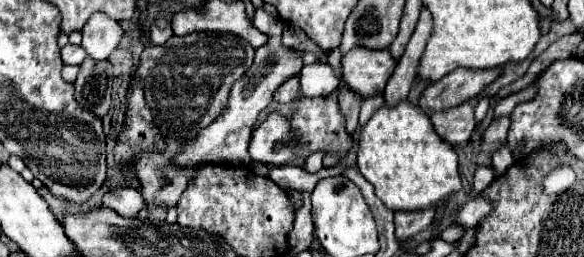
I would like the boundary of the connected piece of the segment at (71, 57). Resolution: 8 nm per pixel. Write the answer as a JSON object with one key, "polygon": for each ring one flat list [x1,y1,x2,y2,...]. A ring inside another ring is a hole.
{"polygon":[[65,45,61,49,61,59,65,65,81,65,85,59,85,51,81,51,81,45]]}

